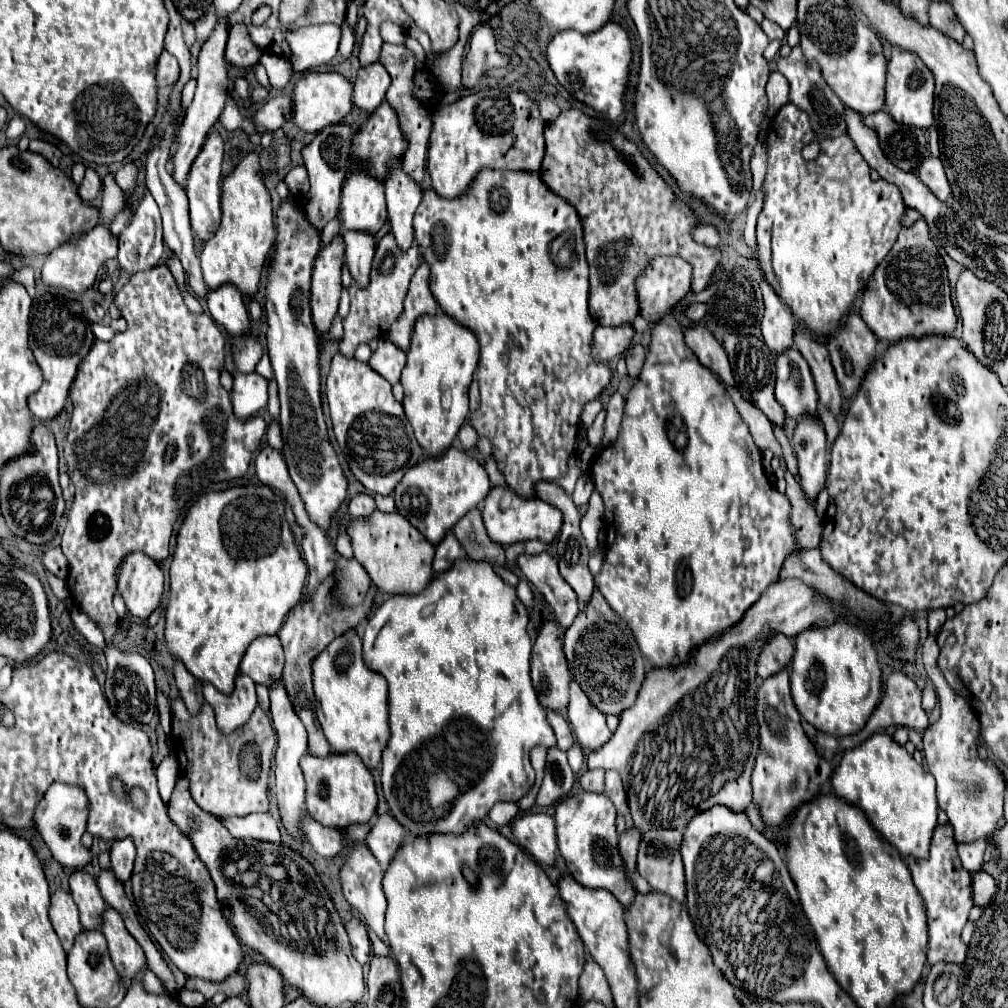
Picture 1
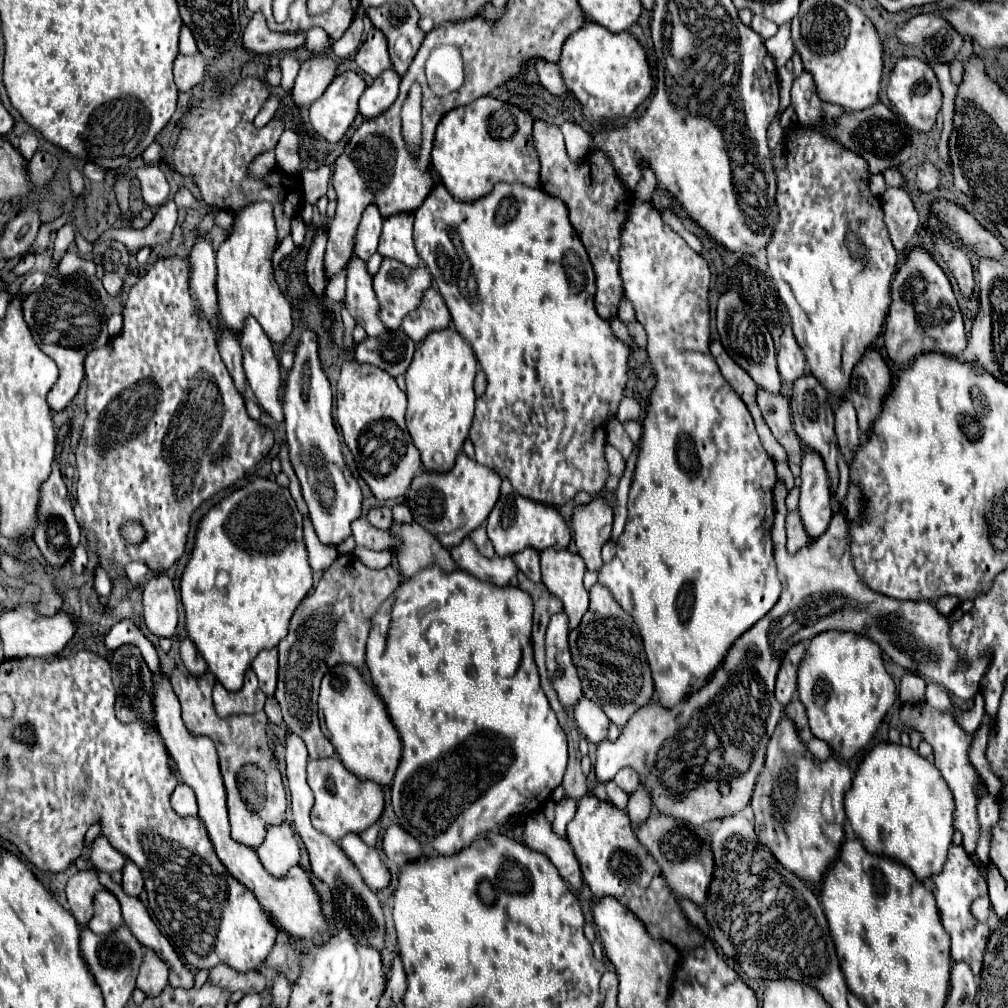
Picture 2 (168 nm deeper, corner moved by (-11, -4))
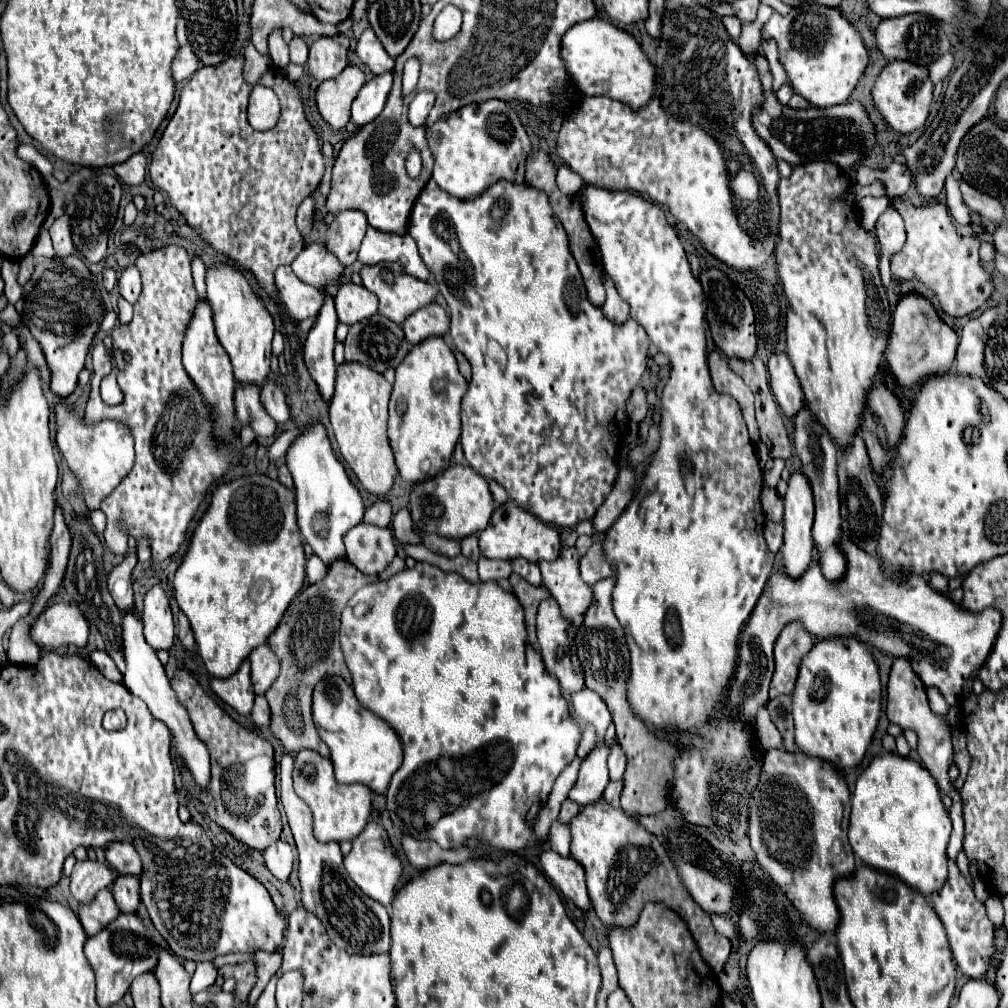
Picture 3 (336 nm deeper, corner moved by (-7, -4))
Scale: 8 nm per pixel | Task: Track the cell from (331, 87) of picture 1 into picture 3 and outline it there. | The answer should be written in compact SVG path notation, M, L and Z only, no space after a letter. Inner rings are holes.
M346 66L344 72L316 90L316 106L320 116L334 128L342 130L350 120L350 104L364 86L364 72L358 66Z

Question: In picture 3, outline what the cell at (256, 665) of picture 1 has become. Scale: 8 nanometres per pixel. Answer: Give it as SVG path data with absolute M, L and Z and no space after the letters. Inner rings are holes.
M262 644L262 646L256 646L250 656L250 666L252 666L252 684L254 684L254 692L256 694L264 694L272 682L276 680L278 676L278 660L274 656L274 652L268 648L268 644Z

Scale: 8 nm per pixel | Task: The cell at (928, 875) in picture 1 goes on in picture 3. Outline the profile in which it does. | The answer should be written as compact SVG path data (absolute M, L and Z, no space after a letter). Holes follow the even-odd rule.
M948 860L948 878L944 886L930 896L930 902L946 926L946 934L958 968L970 978L980 978L988 970L990 958L994 956L994 924L988 918L984 902L974 896L954 860Z

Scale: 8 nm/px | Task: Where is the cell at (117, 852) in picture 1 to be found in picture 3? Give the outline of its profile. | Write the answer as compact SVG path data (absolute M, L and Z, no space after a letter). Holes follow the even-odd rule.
M118 876L112 888L114 900L120 908L120 912L128 914L128 912L136 912L138 904L140 904L140 880L138 876Z

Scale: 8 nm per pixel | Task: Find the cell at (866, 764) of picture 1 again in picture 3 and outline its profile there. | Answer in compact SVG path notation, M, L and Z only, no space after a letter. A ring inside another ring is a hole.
M884 752L876 756L868 764L868 768L858 776L852 796L848 838L854 854L866 866L894 874L922 894L932 894L946 882L946 846L950 840L950 832L952 820L940 798L938 784L936 780L932 780L932 774L926 768L922 768L920 762L904 758L896 752Z

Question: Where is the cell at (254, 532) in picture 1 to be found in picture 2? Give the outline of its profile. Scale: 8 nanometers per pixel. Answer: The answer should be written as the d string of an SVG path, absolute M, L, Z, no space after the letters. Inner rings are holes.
M258 478L232 492L200 520L194 550L180 576L186 632L204 656L208 670L232 692L244 682L244 672L250 668L256 654L264 648L274 648L286 636L292 612L312 588L312 570L304 546L302 524L304 518L288 488L278 486L270 478Z

